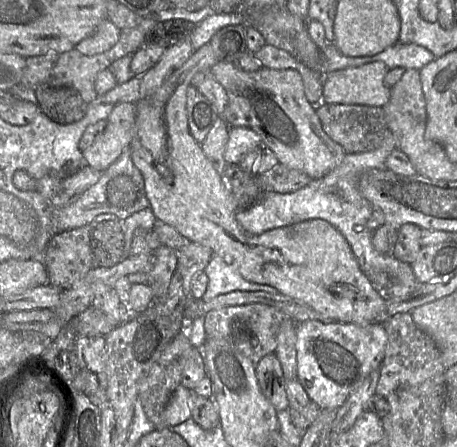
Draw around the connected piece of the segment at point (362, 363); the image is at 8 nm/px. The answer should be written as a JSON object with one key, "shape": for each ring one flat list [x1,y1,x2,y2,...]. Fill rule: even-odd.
{"shape":[[296,323,297,379,321,409,338,409,351,392,383,361,387,336,383,324]]}

